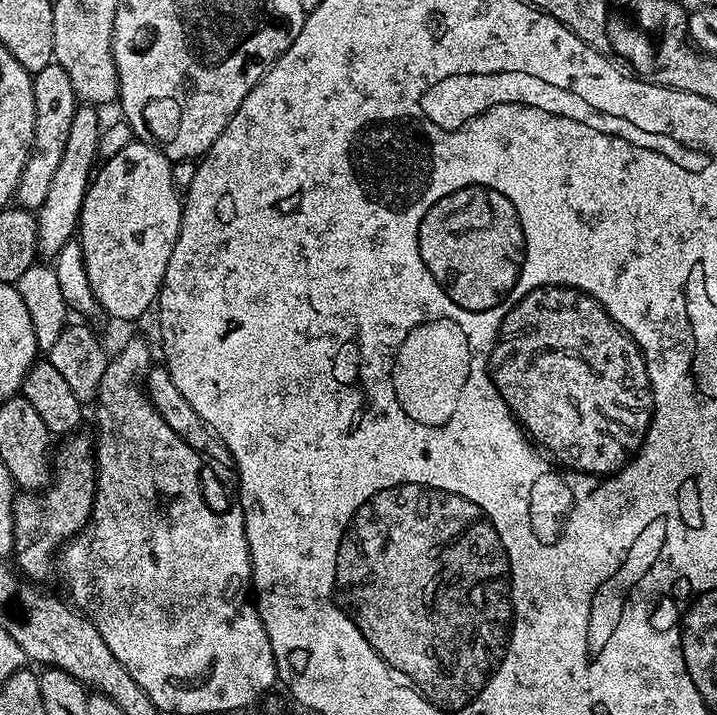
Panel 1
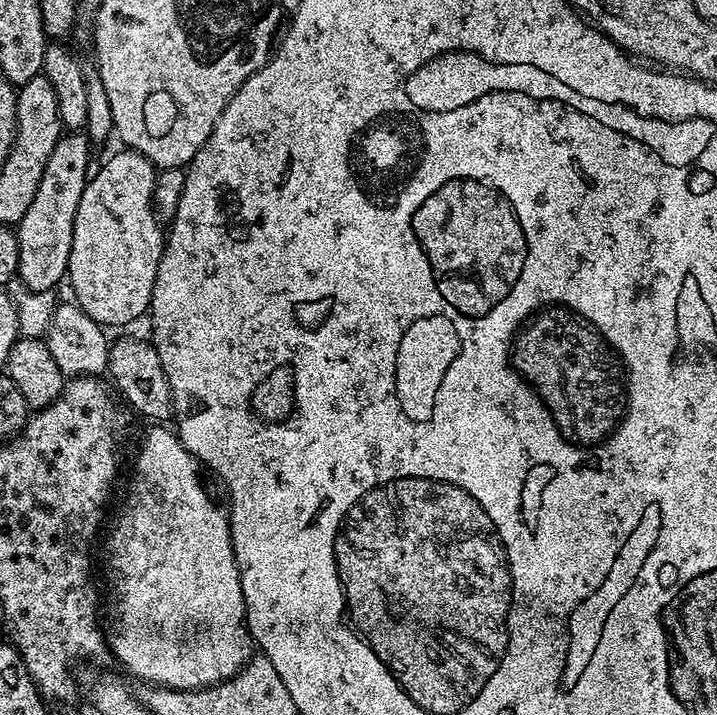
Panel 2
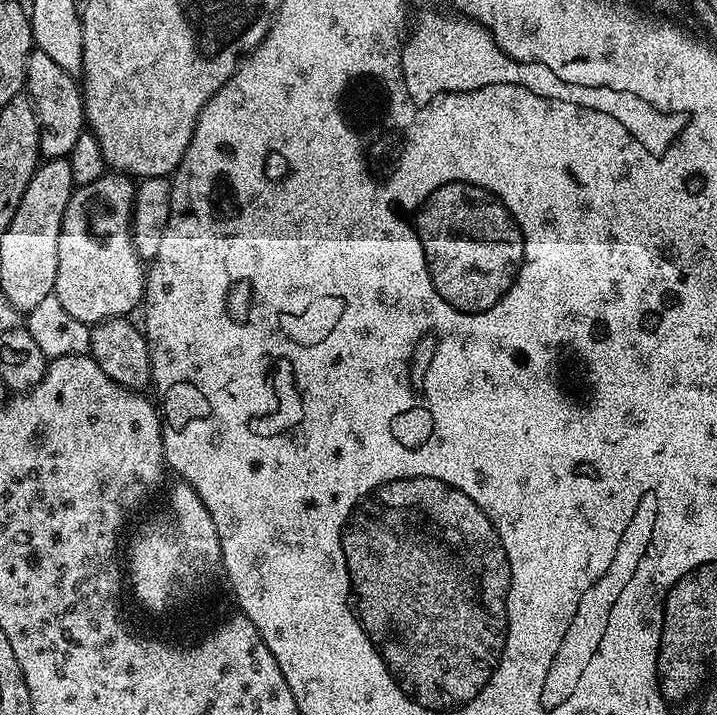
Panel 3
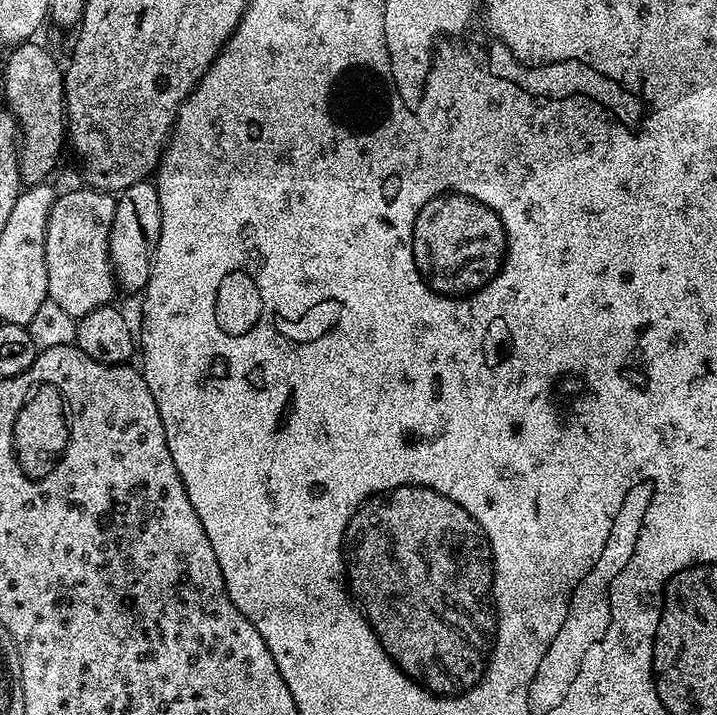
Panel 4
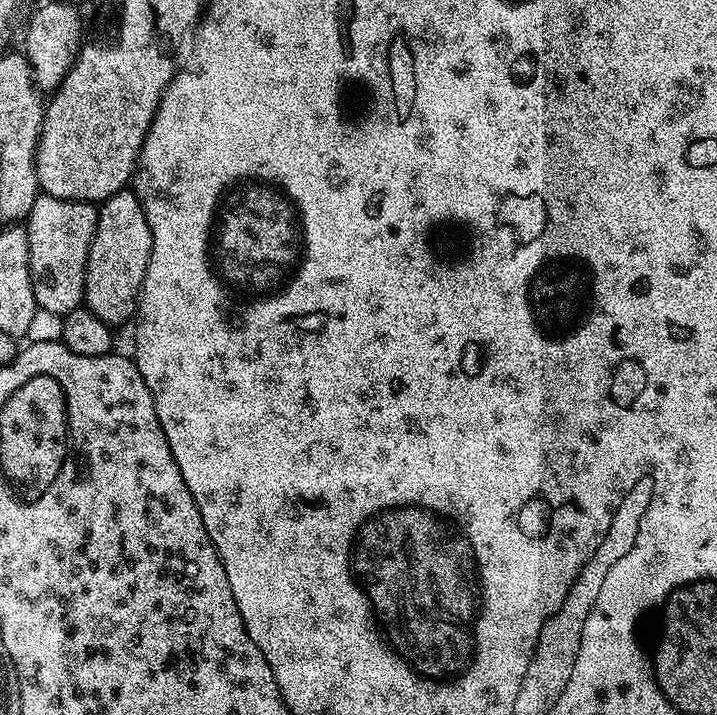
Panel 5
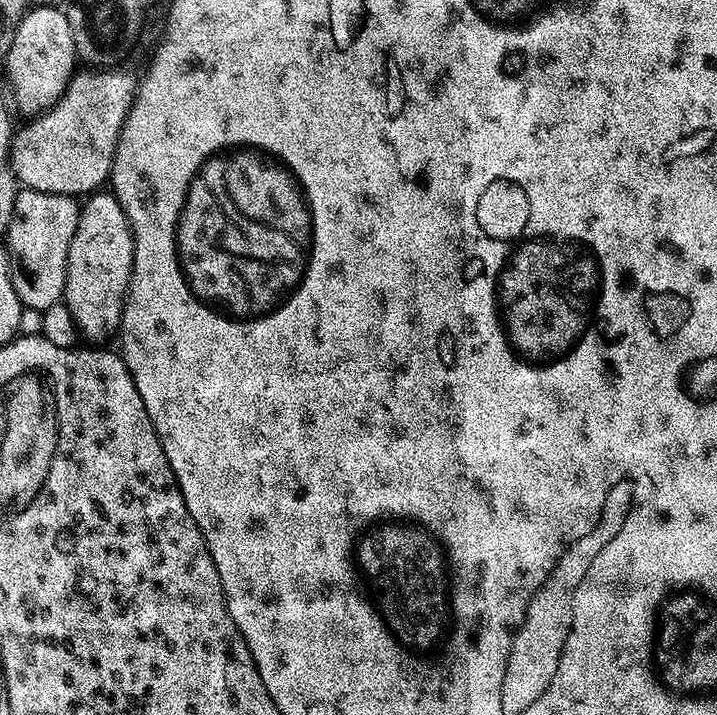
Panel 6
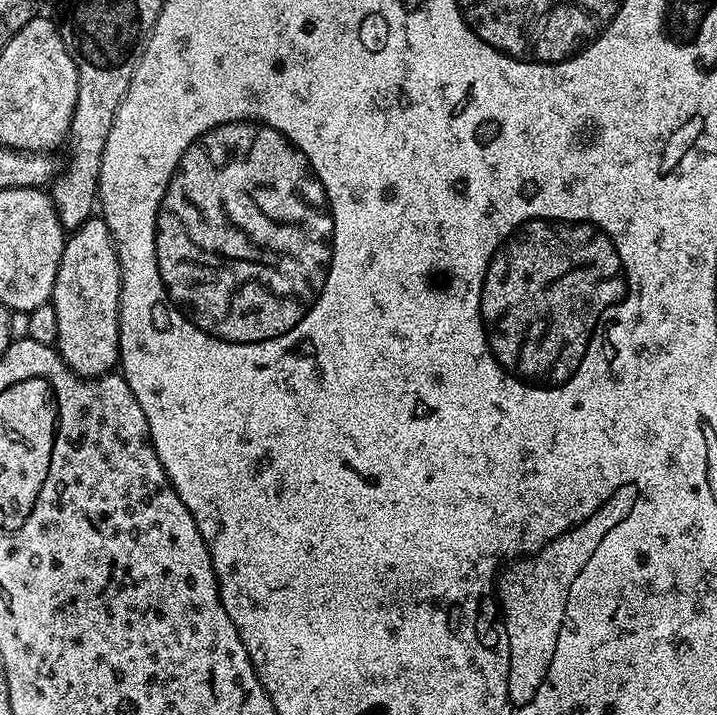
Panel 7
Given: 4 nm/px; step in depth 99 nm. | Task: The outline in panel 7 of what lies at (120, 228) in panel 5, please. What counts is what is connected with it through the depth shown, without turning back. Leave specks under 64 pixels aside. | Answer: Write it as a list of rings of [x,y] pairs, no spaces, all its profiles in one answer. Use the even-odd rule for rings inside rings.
[[[93,218],[65,239],[50,301],[58,320],[54,345],[69,372],[81,378],[109,375],[120,358],[120,259],[102,218]]]

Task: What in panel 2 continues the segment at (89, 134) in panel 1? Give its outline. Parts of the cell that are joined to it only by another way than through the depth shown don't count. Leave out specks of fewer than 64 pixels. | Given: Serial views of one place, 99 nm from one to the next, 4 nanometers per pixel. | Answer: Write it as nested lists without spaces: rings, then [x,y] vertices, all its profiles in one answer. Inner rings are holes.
[[[72,130],[61,135],[58,146],[46,162],[46,174],[38,182],[38,194],[30,202],[30,210],[22,214],[14,231],[18,238],[19,280],[30,290],[51,292],[68,274],[70,246],[74,238],[74,218],[78,214],[78,202],[82,202],[82,190],[90,179],[88,162],[94,151],[87,135],[80,130]]]

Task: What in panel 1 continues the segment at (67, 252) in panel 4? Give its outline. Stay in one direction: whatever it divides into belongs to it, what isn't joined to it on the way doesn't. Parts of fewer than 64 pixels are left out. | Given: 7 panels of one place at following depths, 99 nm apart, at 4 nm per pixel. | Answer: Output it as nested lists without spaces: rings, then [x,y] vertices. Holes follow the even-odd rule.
[[[131,143],[122,145],[95,169],[78,225],[88,288],[101,310],[116,320],[136,320],[157,303],[184,213],[182,192],[172,177],[172,161],[152,144]]]

